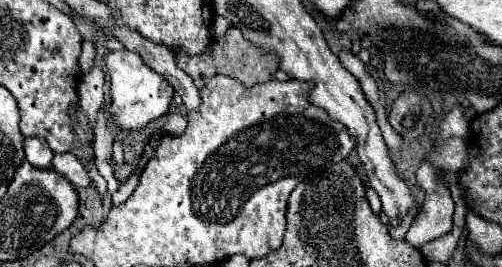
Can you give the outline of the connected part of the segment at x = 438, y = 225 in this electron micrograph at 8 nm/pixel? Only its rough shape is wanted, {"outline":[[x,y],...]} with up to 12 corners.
{"outline":[[429,163],[417,169],[425,201],[405,235],[413,247],[447,235],[455,203]]}

